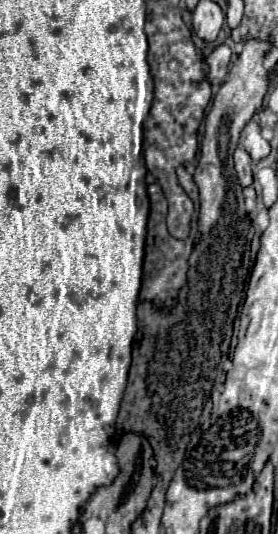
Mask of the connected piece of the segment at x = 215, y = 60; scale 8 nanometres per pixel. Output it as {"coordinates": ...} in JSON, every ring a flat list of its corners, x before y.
{"coordinates":[[226,43,218,45,218,47,214,49,214,53,208,55,206,63,208,63,208,67,210,67,210,71,208,71,208,81,210,81,210,83,222,83,222,81,224,81,224,77,228,75,230,57,232,57,232,49,230,49]]}

